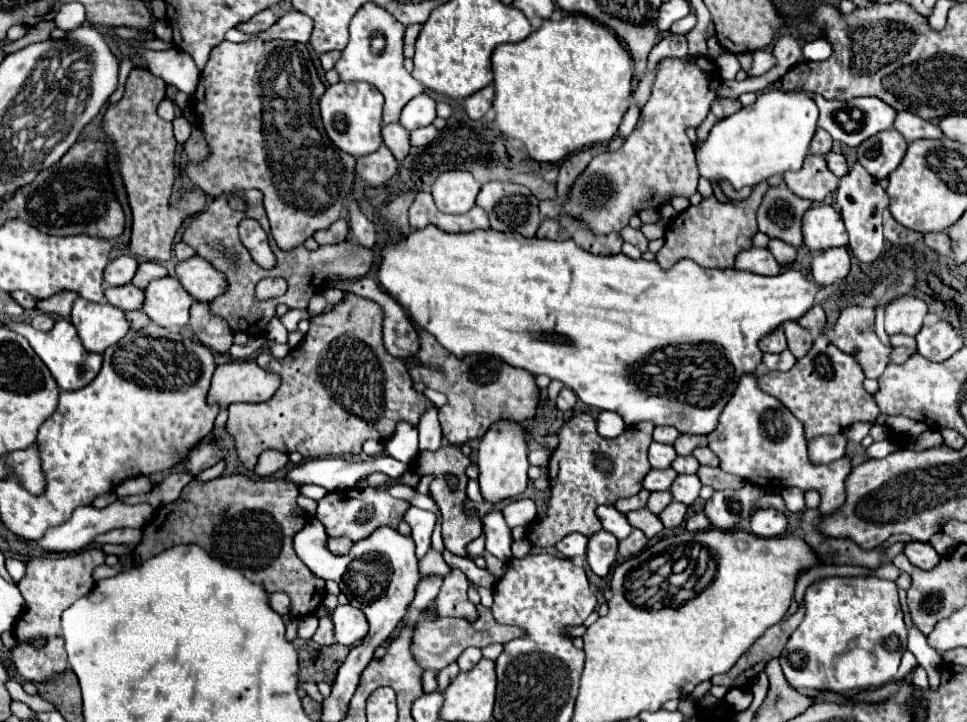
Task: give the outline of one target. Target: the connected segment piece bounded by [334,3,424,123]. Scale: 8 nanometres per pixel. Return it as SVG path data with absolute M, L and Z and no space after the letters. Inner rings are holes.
M370 3L360 7L360 11L354 15L352 23L350 23L350 43L346 45L346 49L342 51L342 57L338 59L338 63L334 65L334 69L340 75L340 81L364 81L374 85L386 99L384 103L384 115L382 121L384 123L396 123L400 117L402 107L414 99L416 95L420 95L424 91L424 85L420 81L416 81L406 69L404 69L404 55L402 55L402 33L404 33L404 25L392 15L386 13L386 9ZM374 35L382 35L384 37L384 49L380 53L372 53L372 37Z

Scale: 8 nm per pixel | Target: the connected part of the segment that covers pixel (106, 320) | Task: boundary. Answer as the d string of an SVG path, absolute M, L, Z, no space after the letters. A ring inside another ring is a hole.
M82 297L72 307L72 325L84 349L90 353L104 353L104 349L118 343L130 329L122 309L108 303L92 303Z

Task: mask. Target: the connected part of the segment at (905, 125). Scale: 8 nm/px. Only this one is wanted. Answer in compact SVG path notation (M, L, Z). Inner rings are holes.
M900 111L896 121L894 121L896 131L900 131L904 135L904 139L908 143L916 141L916 139L942 139L944 133L942 129L932 123L932 121L924 121L922 117L910 113L910 111Z

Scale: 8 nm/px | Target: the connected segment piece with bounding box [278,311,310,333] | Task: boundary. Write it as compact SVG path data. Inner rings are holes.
M288 311L286 315L282 315L278 319L288 329L288 333L292 333L292 331L296 331L296 325L298 325L300 319L310 319L310 317L308 317L306 311Z

